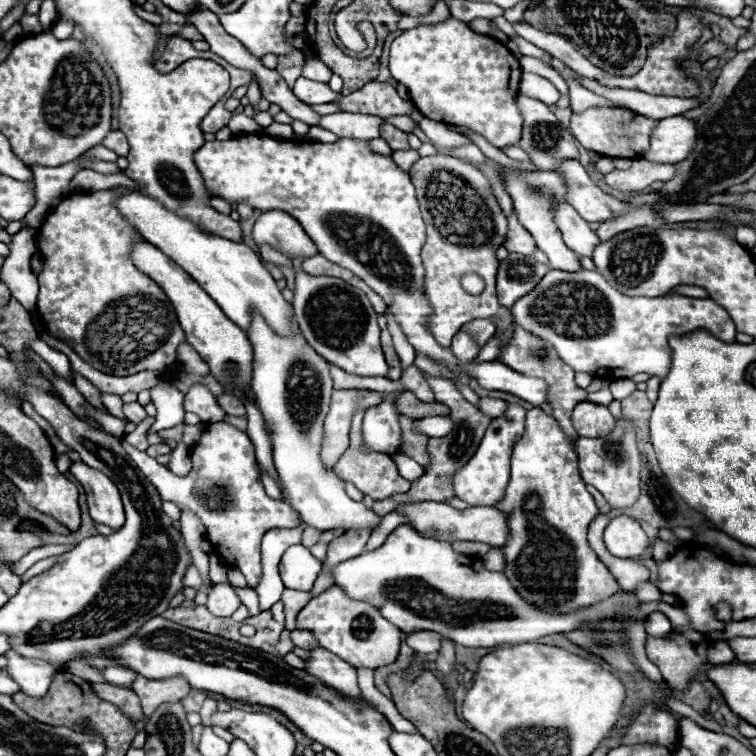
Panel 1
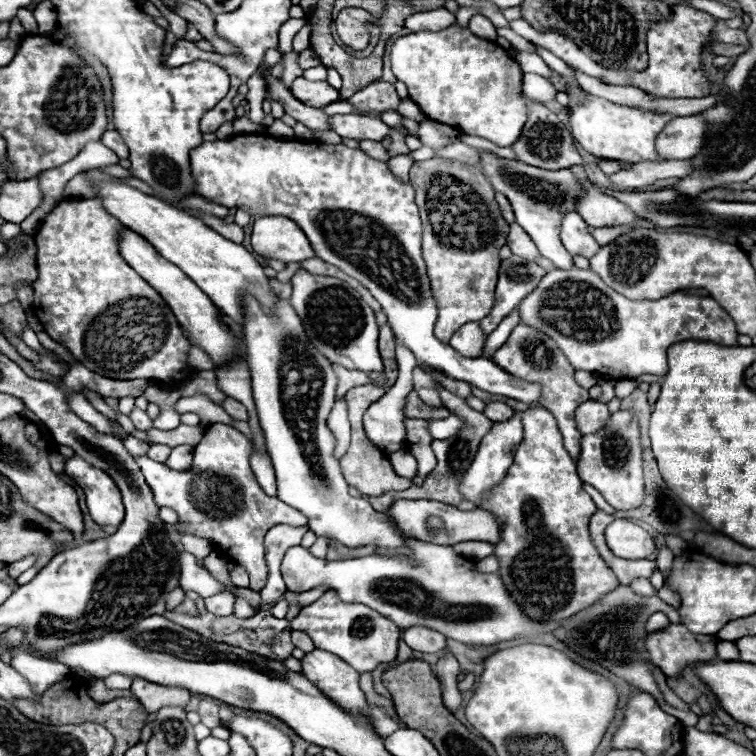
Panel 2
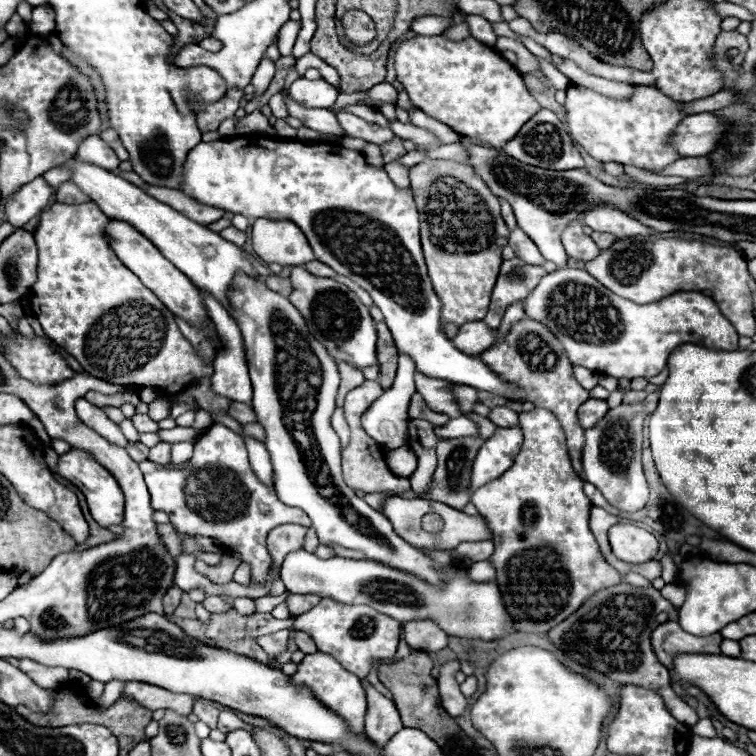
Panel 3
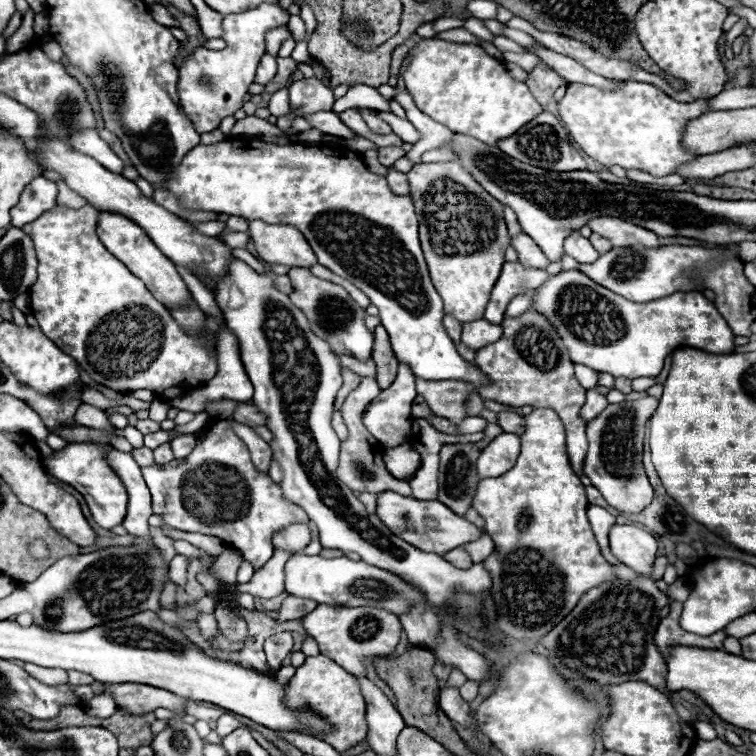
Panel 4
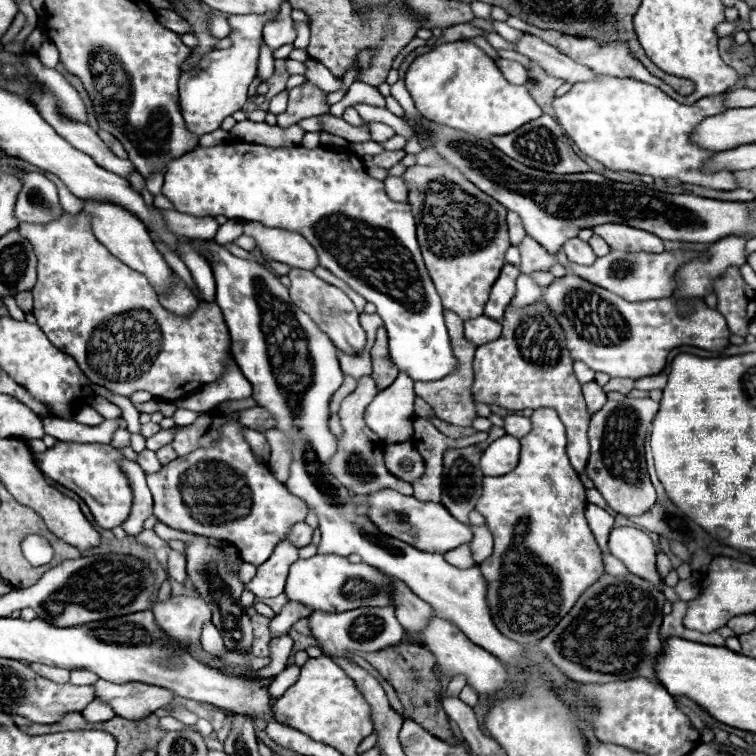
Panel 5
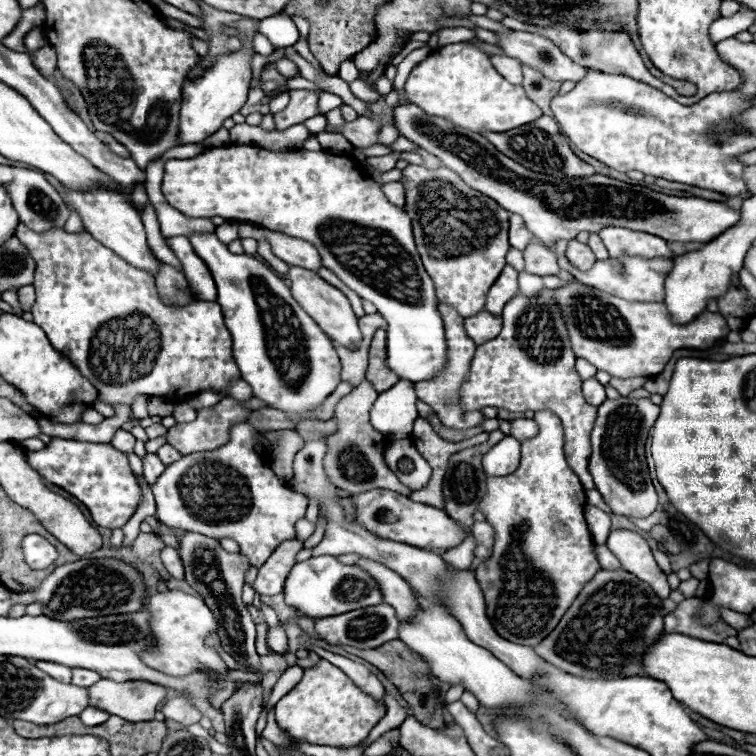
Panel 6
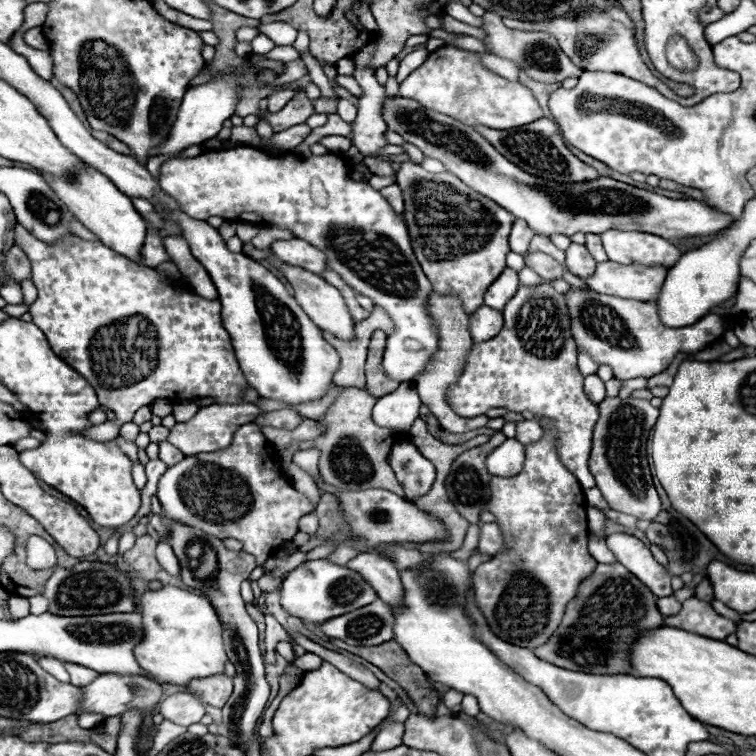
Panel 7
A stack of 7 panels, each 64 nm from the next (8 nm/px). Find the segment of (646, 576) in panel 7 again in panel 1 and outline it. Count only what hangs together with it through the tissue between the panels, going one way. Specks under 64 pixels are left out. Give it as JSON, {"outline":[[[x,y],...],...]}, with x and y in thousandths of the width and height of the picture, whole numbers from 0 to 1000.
{"outline":[[[833,683],[810,685],[799,701],[799,717],[807,733],[817,738],[849,738],[860,725],[854,704]]]}

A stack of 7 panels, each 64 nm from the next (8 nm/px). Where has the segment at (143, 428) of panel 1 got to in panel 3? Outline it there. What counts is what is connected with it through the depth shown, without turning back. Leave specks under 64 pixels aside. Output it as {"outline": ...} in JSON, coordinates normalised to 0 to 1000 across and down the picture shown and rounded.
{"outline":[[[172,585],[167,595],[169,595],[169,601],[172,601],[180,611],[196,608],[196,601],[198,601],[198,595],[196,595],[190,587],[185,587],[185,585],[183,585],[183,587],[175,587],[175,585]]]}

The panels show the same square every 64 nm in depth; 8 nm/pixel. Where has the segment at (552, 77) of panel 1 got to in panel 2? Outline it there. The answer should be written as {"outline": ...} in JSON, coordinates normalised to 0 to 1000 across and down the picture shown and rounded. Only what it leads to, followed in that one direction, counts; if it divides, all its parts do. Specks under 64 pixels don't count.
{"outline":[[[683,69],[683,82],[690,90],[690,95],[704,95],[704,98],[714,98],[720,103],[728,101],[728,90],[720,85],[720,79],[706,71],[706,69]]]}

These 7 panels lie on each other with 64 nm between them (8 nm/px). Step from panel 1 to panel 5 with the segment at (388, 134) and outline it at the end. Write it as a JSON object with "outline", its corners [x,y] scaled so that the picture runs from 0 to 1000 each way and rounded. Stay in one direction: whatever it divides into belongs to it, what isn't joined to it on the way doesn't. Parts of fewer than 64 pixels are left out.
{"outline":[[[508,198],[505,204],[500,204],[500,206],[495,206],[492,212],[495,212],[495,217],[497,220],[503,220],[503,222],[519,222],[521,217],[526,217],[532,209],[537,206],[537,201],[534,198]]]}

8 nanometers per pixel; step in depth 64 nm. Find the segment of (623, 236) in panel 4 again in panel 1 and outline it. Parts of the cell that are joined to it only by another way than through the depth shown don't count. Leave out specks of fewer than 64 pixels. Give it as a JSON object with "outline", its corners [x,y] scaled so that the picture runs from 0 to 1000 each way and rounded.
{"outline":[[[749,212],[749,214],[738,222],[738,228],[743,228],[746,235],[749,235],[749,241],[751,241],[751,270],[757,270],[775,294],[802,294],[802,291],[825,286],[825,283],[831,280],[831,270],[823,267],[823,265],[815,265],[812,259],[807,259],[807,257],[802,257],[802,254],[796,254],[796,251],[780,238],[775,222],[772,222],[767,214],[762,214],[762,212]]]}

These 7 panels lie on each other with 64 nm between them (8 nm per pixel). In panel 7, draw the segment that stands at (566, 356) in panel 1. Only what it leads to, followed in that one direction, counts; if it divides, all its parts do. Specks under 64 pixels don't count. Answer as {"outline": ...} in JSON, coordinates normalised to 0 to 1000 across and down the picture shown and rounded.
{"outline":[[[783,384],[751,386],[749,402],[754,410],[757,444],[765,455],[765,463],[775,463],[791,481],[810,484],[812,500],[817,503],[868,497],[886,484],[897,466],[926,466],[960,439],[950,415],[934,415],[921,429],[905,434],[884,434],[873,426],[865,399],[825,397]]]}

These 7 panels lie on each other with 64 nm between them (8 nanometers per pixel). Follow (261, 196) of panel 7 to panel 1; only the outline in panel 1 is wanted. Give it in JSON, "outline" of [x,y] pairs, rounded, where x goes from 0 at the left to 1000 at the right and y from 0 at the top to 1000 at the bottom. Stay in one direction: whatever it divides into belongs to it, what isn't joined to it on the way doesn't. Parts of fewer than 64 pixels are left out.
{"outline":[[[312,180],[307,185],[280,185],[270,188],[267,196],[257,201],[259,222],[270,238],[272,251],[294,262],[304,270],[331,270],[336,278],[354,280],[354,278],[373,278],[389,286],[397,299],[407,307],[413,320],[418,323],[421,333],[471,362],[481,370],[513,405],[521,423],[529,429],[532,439],[537,442],[540,452],[548,458],[550,466],[569,471],[574,479],[587,479],[601,495],[616,495],[619,500],[630,500],[632,508],[643,516],[672,519],[693,532],[714,537],[722,532],[722,508],[714,500],[688,497],[677,492],[664,479],[616,479],[614,484],[606,481],[595,460],[582,458],[566,434],[566,421],[571,418],[571,405],[561,394],[561,349],[556,341],[558,323],[563,317],[563,299],[558,294],[558,283],[550,267],[548,246],[542,233],[524,222],[519,209],[495,204],[484,185],[463,185],[450,183],[442,190],[410,190],[410,188],[370,188],[354,180]]]}

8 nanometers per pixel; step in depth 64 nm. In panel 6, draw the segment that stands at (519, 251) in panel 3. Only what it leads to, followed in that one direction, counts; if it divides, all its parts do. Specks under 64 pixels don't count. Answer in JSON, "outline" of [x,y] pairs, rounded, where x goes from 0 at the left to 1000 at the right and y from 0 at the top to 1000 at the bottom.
{"outline":[[[701,320],[701,325],[693,331],[693,347],[696,347],[693,357],[712,365],[735,365],[741,360],[733,333],[717,328],[709,320]]]}

